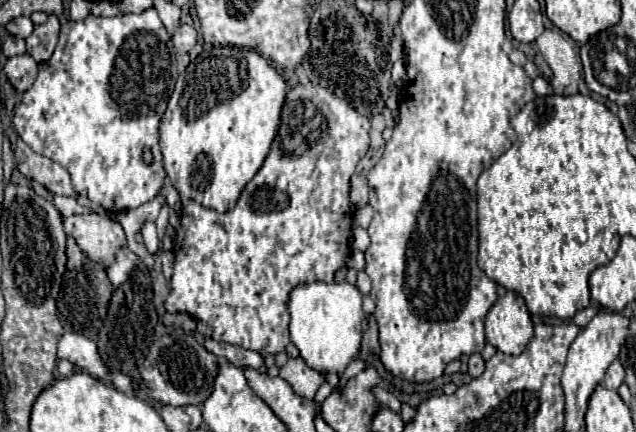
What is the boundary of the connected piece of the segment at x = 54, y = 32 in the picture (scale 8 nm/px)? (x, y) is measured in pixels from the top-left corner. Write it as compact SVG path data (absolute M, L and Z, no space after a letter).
M48 16L46 24L40 24L34 28L34 32L26 38L26 50L36 62L46 62L58 42L60 22L56 16Z

